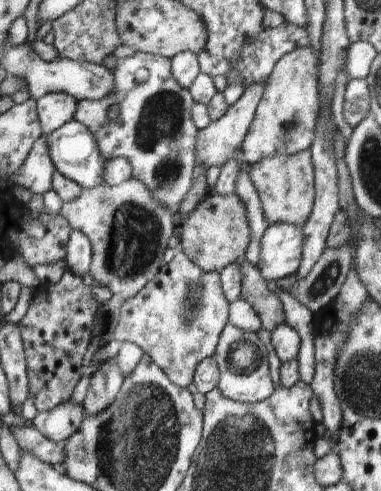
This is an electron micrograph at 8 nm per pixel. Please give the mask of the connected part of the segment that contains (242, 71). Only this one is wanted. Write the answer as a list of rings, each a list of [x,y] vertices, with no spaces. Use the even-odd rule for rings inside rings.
[[[285,20],[279,26],[261,29],[261,32],[256,37],[249,39],[244,44],[240,55],[237,57],[236,63],[233,65],[232,71],[226,76],[226,83],[232,85],[239,83],[246,89],[250,85],[265,83],[273,67],[278,63],[278,60],[288,52],[296,48],[305,48],[309,46],[310,40],[305,27],[297,26]]]

